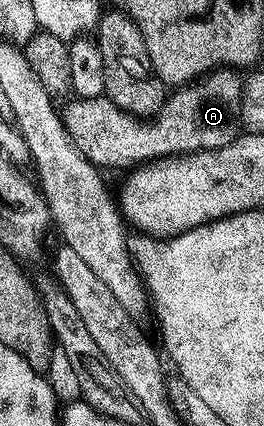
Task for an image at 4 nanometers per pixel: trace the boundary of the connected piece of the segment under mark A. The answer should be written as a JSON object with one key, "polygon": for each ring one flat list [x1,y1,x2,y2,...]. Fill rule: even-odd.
{"polygon":[[224,67,195,83,175,88,161,111,149,119,125,113,105,95,71,100,66,113,64,109,66,131,74,146,103,170,126,171,155,157,219,149,232,143,240,133,243,78,234,73,237,72,233,68]]}

